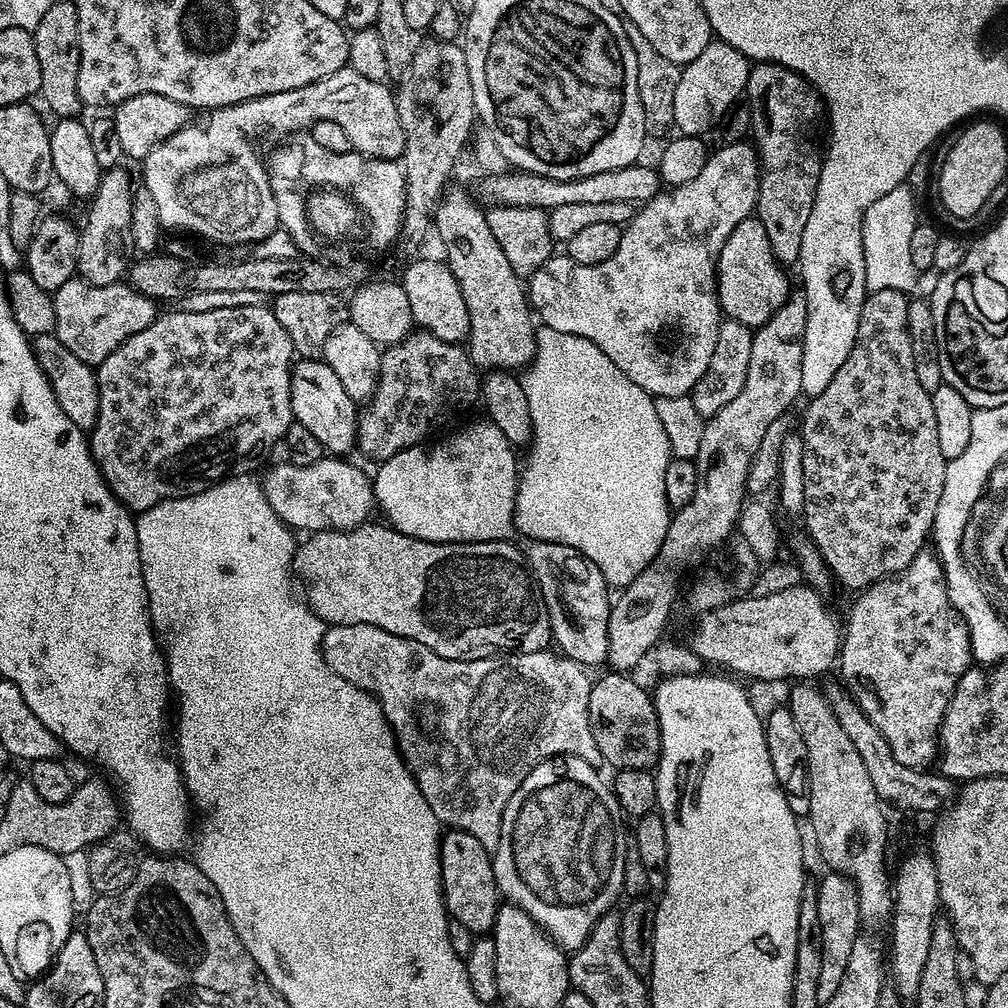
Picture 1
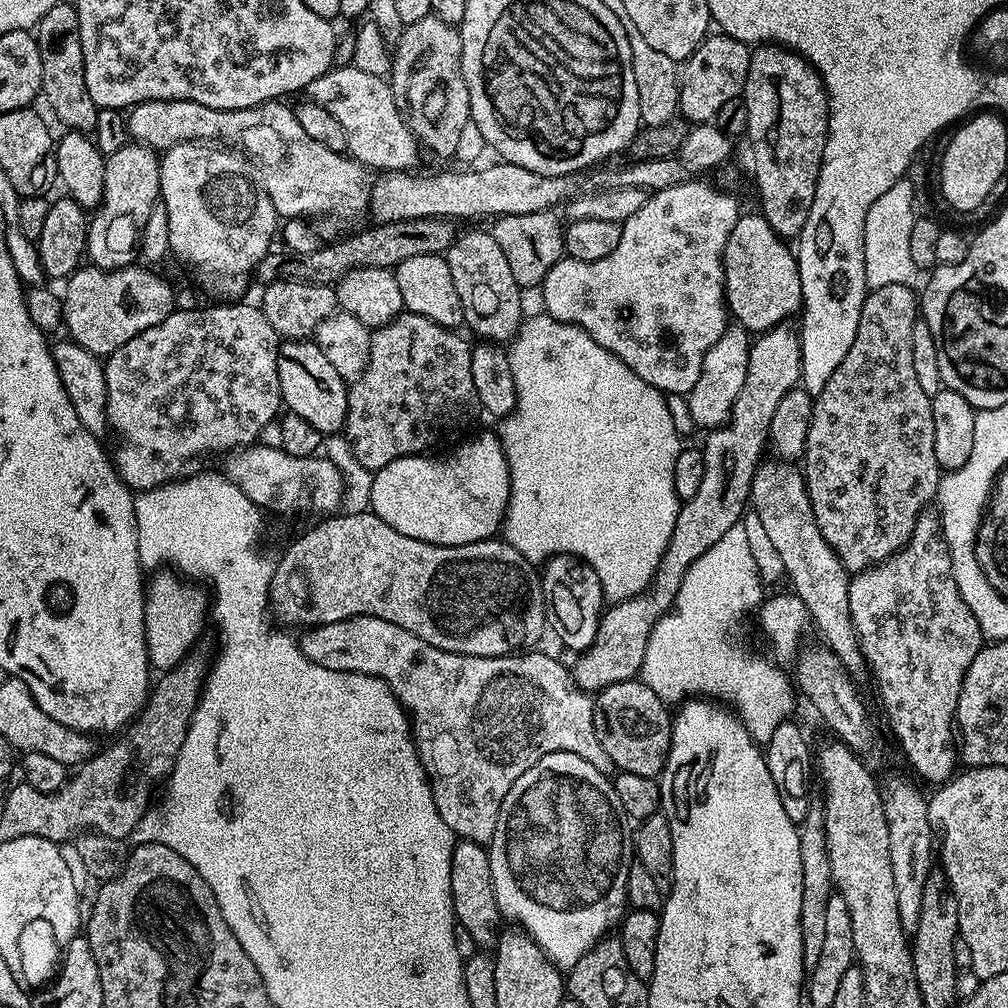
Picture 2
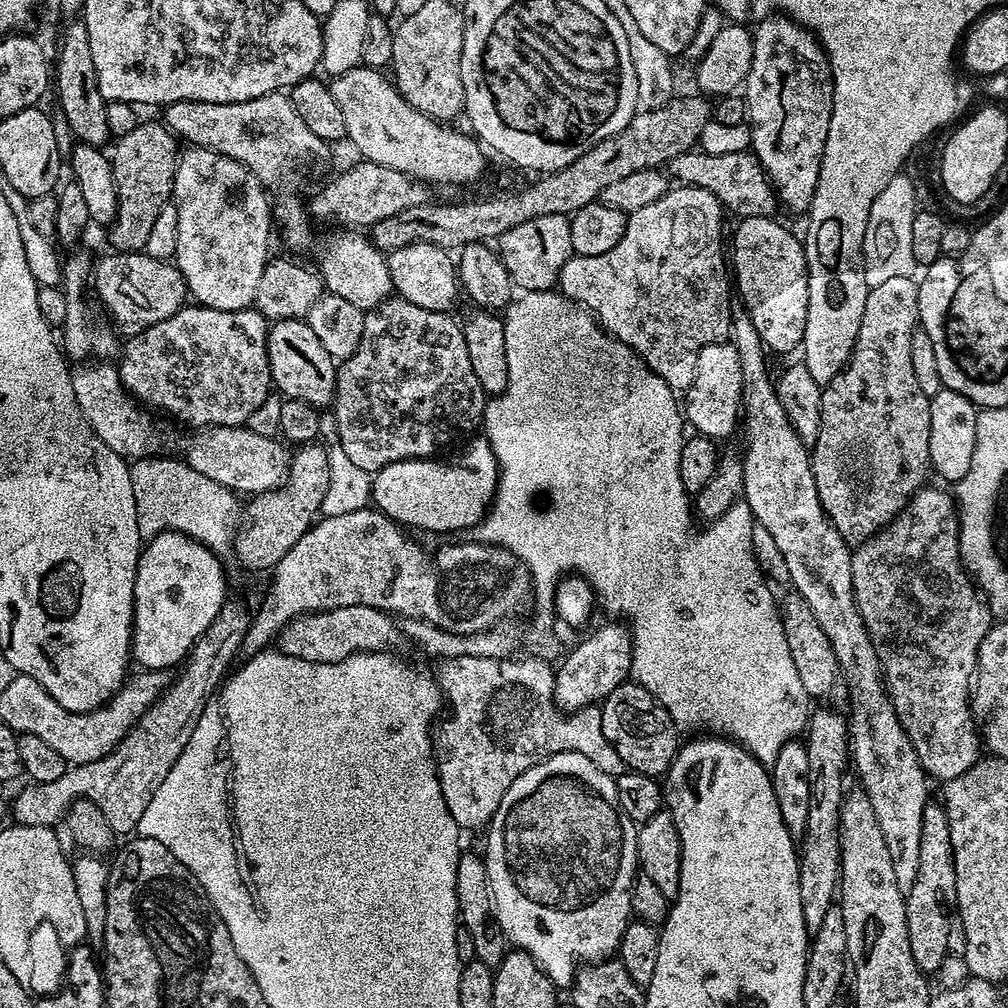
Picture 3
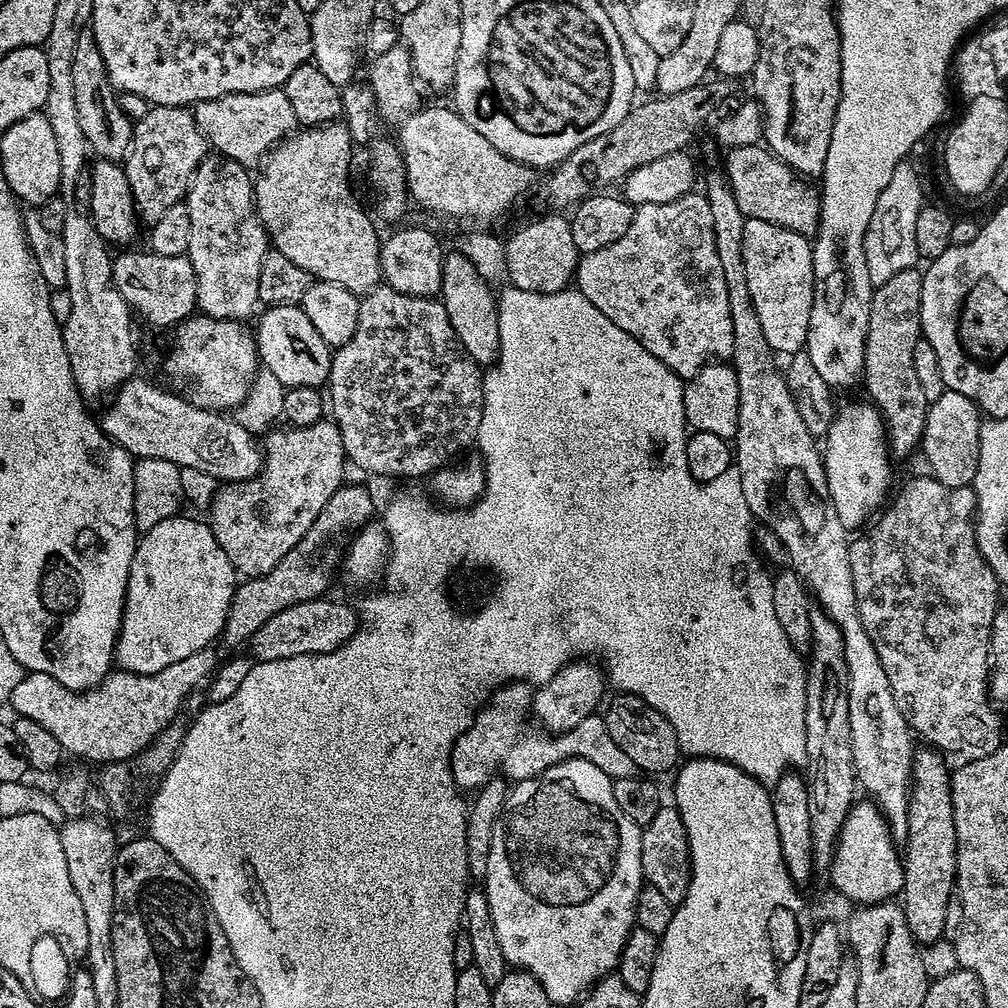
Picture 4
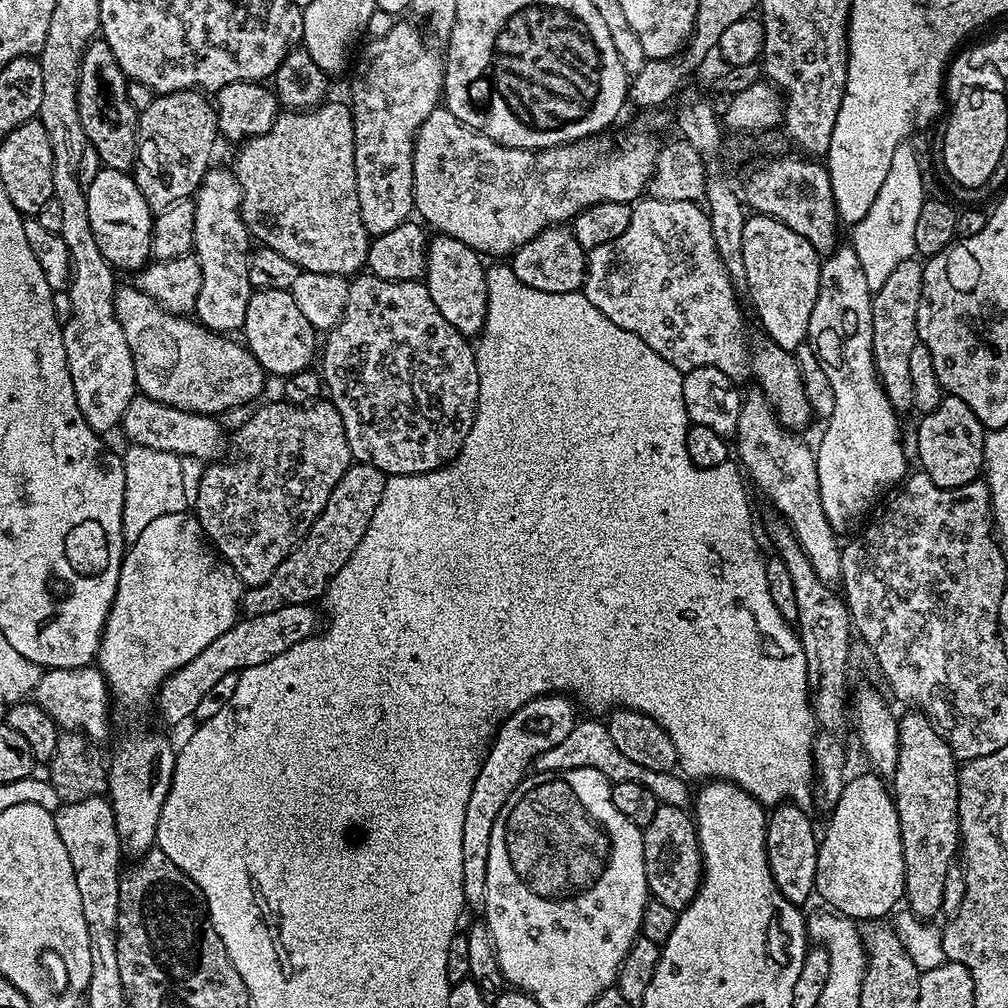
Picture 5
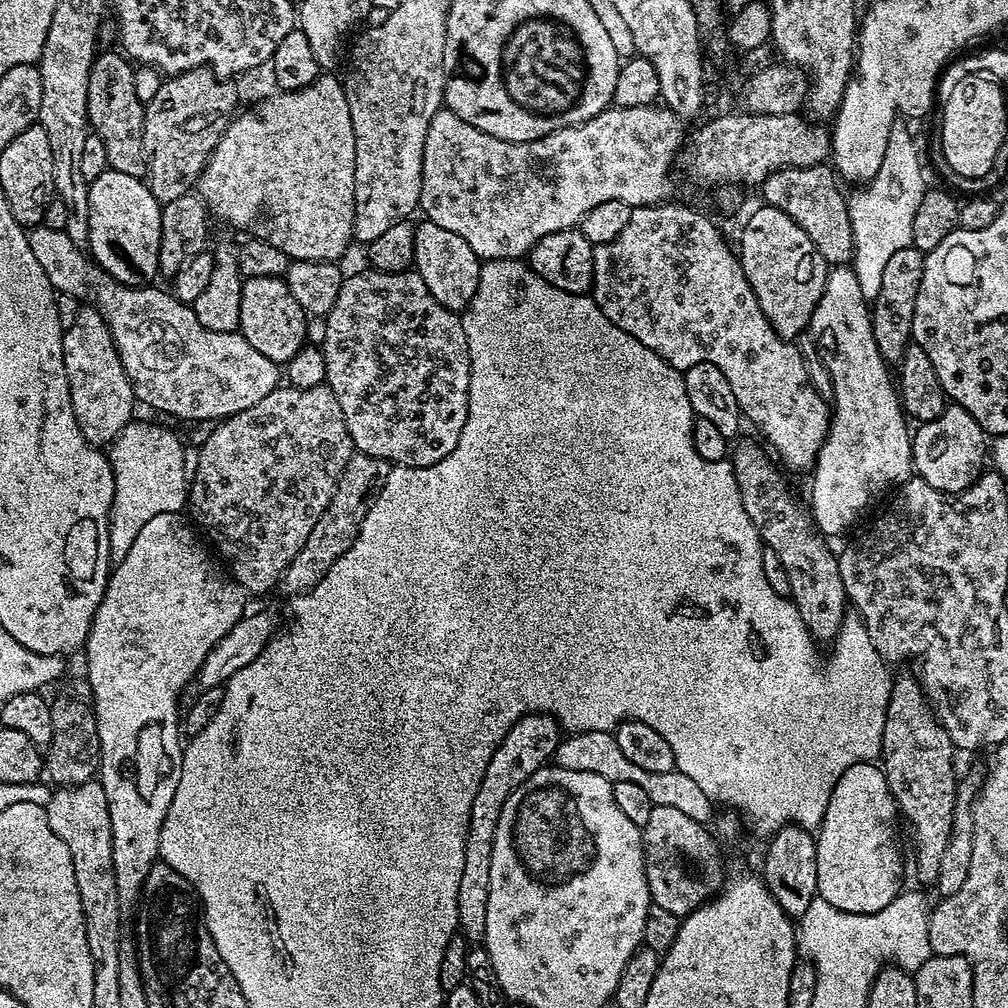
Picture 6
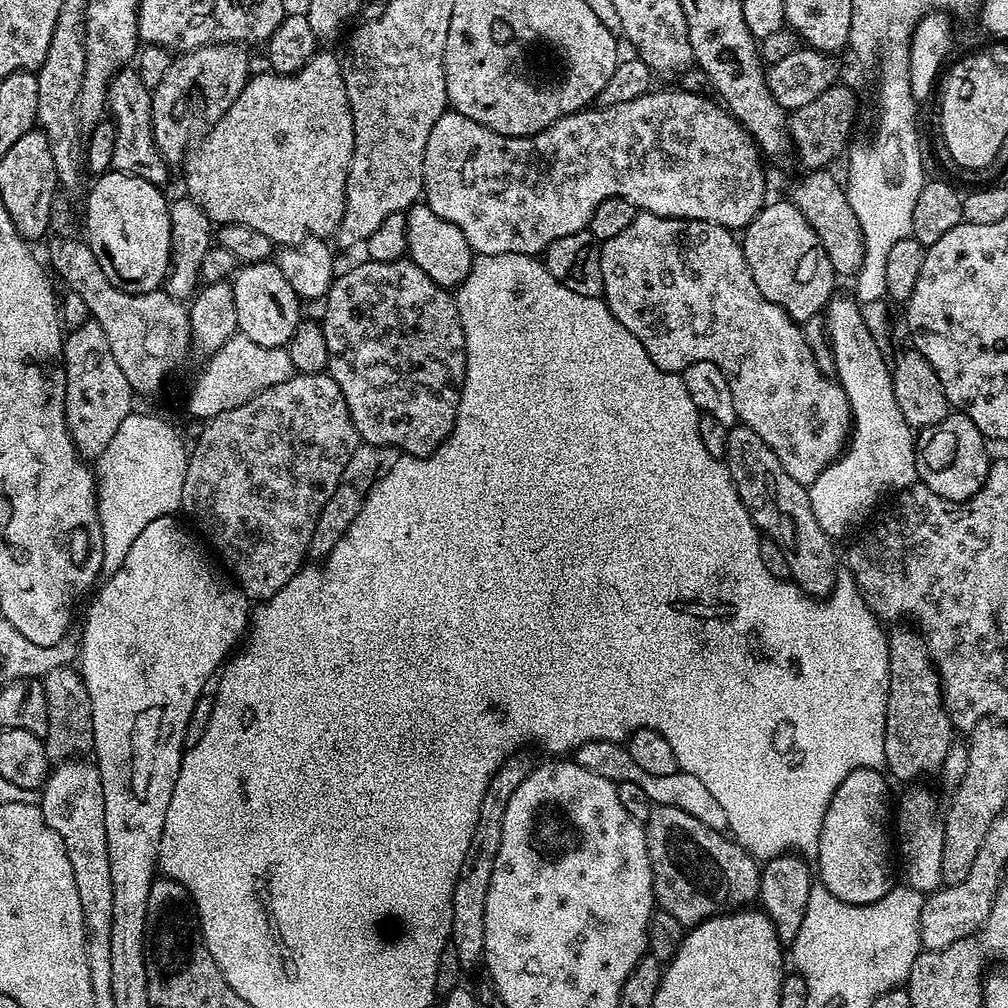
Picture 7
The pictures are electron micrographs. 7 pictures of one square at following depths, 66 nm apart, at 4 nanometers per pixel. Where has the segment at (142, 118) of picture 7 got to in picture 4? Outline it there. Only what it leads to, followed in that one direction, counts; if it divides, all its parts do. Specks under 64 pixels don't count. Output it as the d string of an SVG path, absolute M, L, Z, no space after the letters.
M85 30L78 34L78 46L74 46L72 74L78 126L82 126L82 134L89 149L101 160L123 161L132 141L133 121L128 120L118 106L116 101L118 93L106 74L106 62L102 62L102 50L98 50L98 42L94 42L91 31Z

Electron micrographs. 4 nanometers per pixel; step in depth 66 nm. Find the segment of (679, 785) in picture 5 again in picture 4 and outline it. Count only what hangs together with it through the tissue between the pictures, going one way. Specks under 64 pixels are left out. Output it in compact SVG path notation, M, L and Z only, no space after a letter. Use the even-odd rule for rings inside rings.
M513 682L497 688L477 712L469 728L457 736L456 745L452 748L452 773L457 789L479 790L497 773L512 782L529 780L550 770L550 766L558 766L563 760L594 762L602 774L611 776L613 780L637 775L634 762L630 762L630 757L618 746L618 742L610 738L603 715L593 714L582 718L582 722L578 722L578 726L569 732L524 732L524 719L530 716L532 694L533 689L524 682ZM499 768L501 773L496 772Z

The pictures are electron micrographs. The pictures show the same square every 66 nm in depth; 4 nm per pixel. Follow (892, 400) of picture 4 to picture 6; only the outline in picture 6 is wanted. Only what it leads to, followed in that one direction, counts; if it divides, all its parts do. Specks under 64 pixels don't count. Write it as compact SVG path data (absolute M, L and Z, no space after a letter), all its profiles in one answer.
M907 247L897 250L886 261L882 273L882 290L878 290L878 298L871 301L872 329L874 342L878 342L878 350L882 358L889 365L899 365L904 351L908 349L912 340L912 327L914 326L914 302L918 298L918 290L922 286L922 270L924 269L925 253L917 248Z

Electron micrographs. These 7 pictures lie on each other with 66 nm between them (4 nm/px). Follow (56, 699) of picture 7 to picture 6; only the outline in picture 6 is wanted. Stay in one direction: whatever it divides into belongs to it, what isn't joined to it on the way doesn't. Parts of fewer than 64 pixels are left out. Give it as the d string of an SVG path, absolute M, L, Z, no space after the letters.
M60 696L50 704L54 734L50 734L50 742L46 746L44 772L56 786L71 786L93 779L100 771L100 743L98 742L98 726L96 714L87 703L71 700L68 696Z

